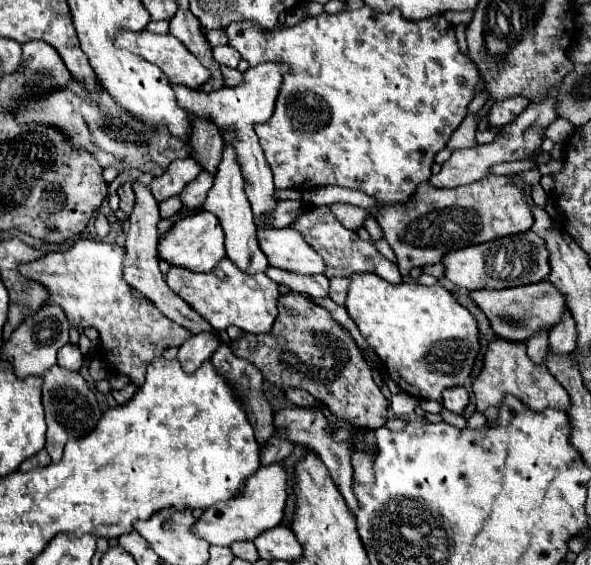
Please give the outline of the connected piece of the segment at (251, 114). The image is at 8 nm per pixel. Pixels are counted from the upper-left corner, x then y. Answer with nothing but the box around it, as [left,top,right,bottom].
[174,63,290,217]

